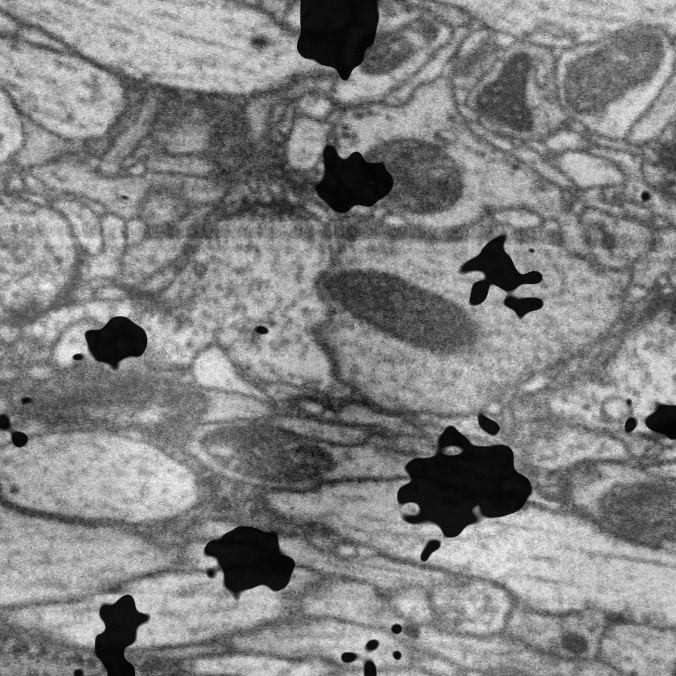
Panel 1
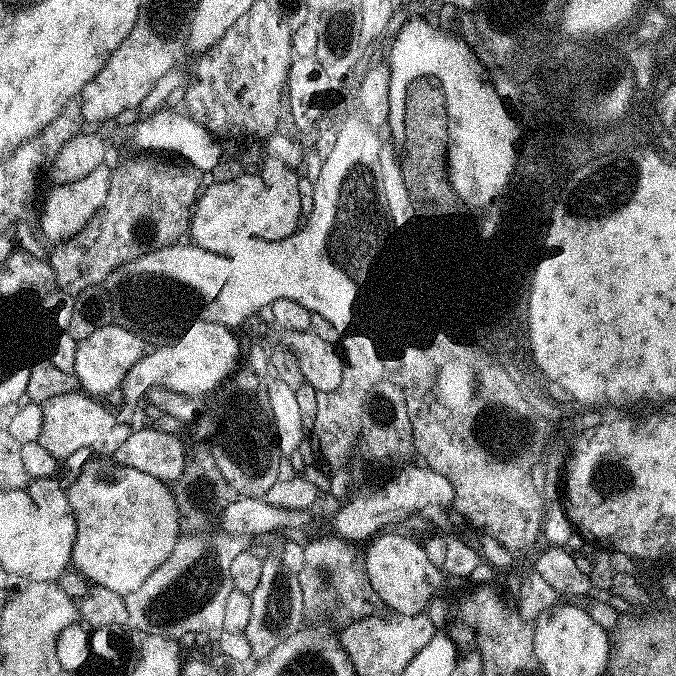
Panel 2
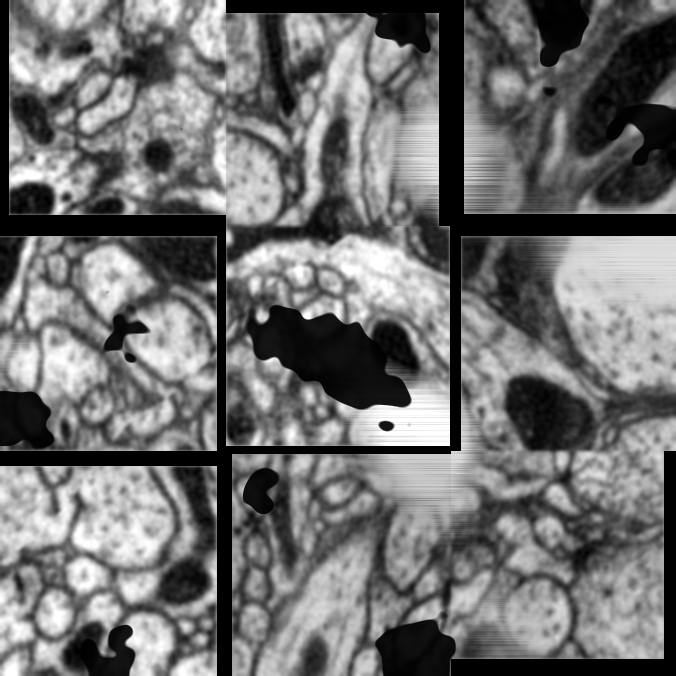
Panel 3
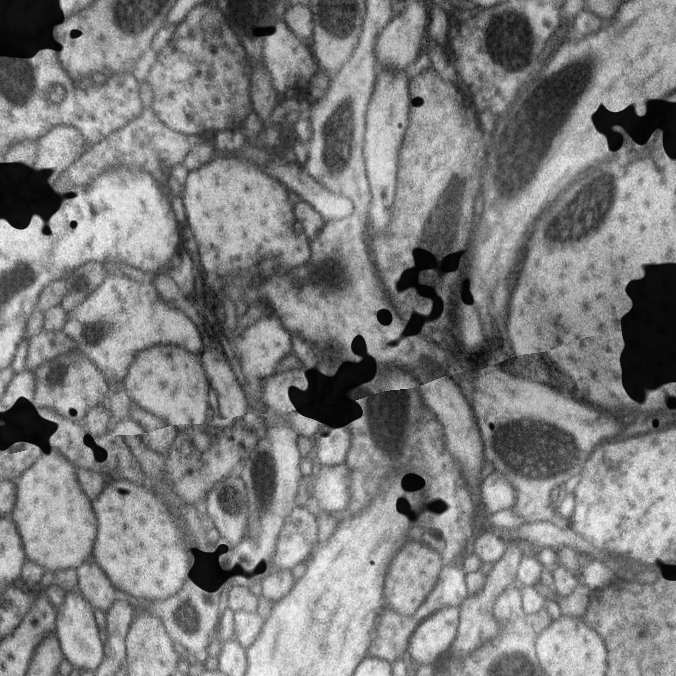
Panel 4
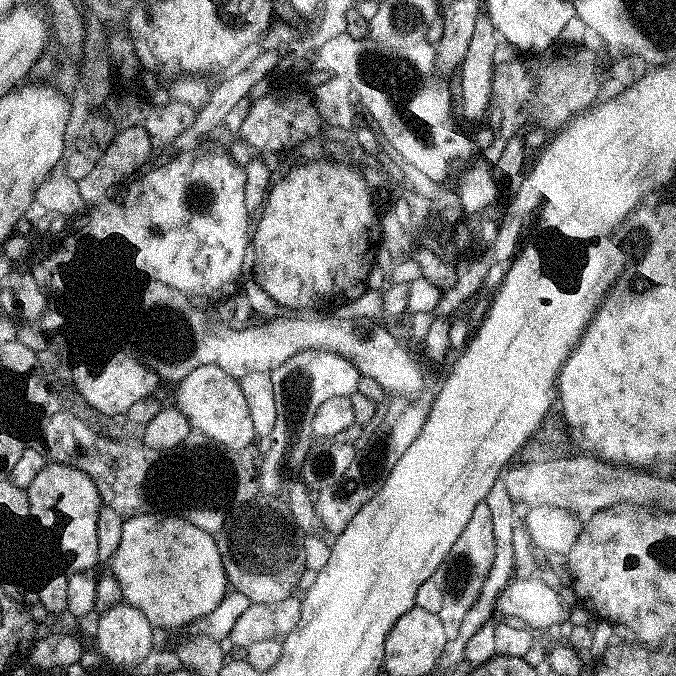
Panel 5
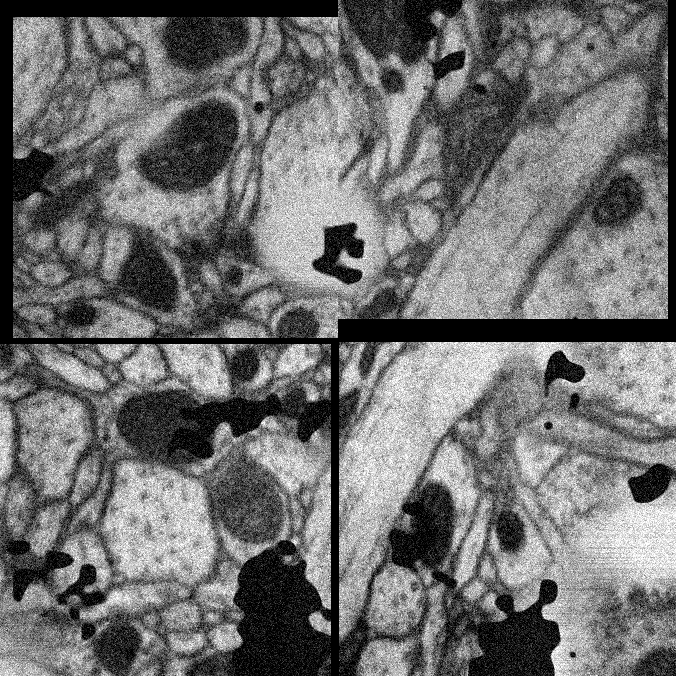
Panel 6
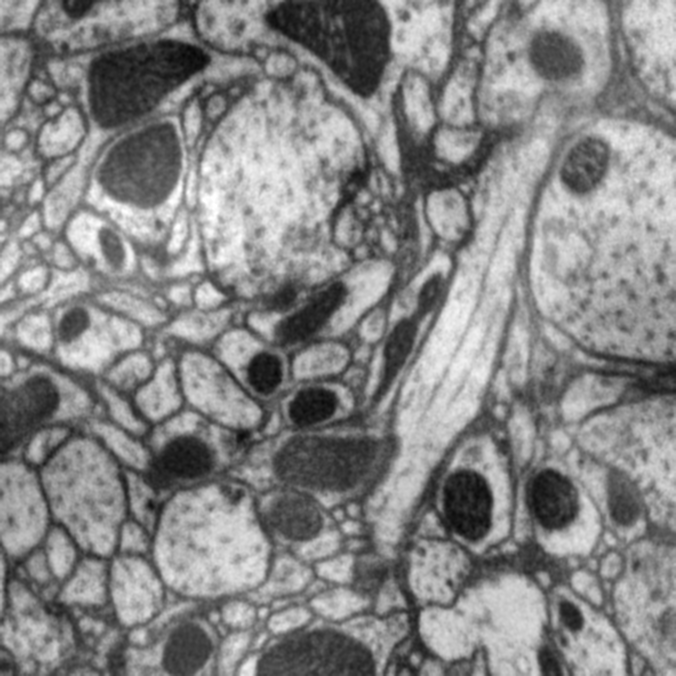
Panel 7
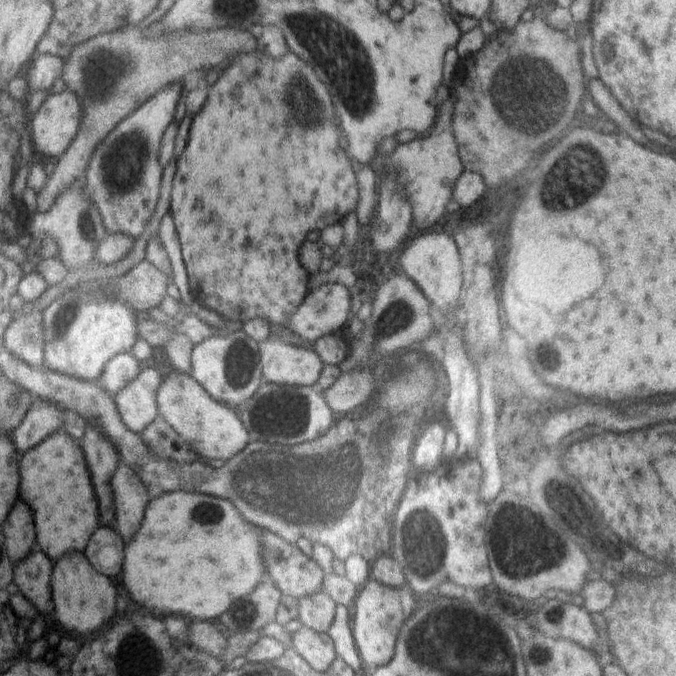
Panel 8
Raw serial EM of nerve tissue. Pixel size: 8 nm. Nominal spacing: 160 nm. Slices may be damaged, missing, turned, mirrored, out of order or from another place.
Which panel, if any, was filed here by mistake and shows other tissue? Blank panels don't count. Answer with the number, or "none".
1

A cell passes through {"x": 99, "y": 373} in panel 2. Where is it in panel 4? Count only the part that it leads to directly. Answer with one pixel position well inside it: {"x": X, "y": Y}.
{"x": 120, "y": 320}

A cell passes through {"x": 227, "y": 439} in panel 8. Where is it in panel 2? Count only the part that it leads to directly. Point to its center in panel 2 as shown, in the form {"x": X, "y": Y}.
{"x": 190, "y": 359}

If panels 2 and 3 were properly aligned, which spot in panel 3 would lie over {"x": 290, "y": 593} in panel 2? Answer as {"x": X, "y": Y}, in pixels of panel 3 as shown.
{"x": 304, "y": 569}

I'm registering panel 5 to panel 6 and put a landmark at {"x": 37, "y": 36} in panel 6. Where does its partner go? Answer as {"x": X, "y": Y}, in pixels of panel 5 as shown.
{"x": 52, "y": 80}

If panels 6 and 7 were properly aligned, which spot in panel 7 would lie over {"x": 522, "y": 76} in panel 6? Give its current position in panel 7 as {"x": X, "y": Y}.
{"x": 488, "y": 55}

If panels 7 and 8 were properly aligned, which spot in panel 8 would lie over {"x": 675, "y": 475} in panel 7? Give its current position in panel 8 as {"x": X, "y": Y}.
{"x": 639, "y": 508}

